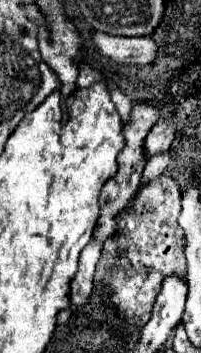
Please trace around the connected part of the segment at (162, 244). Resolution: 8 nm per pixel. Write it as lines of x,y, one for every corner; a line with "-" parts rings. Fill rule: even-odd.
163,173
161,177
153,179
149,185
143,185
125,213
117,217
119,229
115,237
111,237
103,245
103,255
95,271
95,281
105,281
109,289
109,297
117,311
125,315
129,321
135,321
143,327
155,303
157,293
161,291
163,277
171,273
185,275
185,255
183,255
183,229
177,225
181,215
181,193
177,183
-
117,265
117,271
109,269

